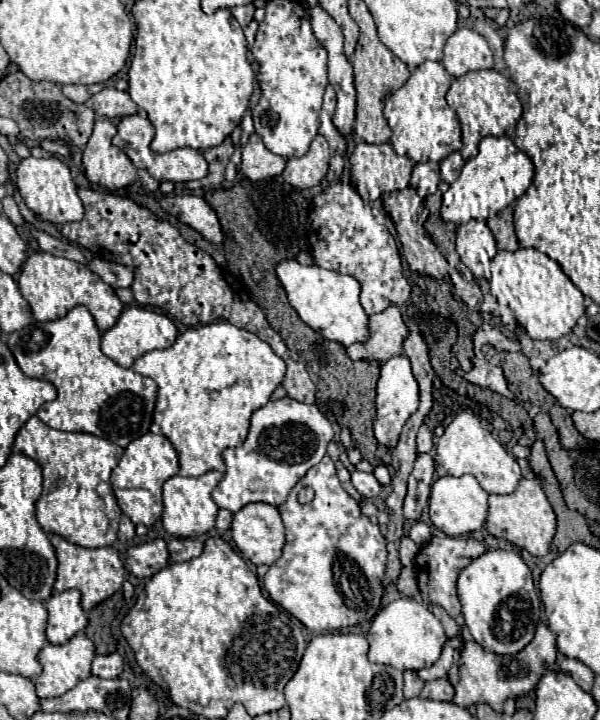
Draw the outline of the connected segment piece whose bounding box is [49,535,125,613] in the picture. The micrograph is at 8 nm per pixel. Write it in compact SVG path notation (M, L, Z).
M49 535L49 541L53 543L55 553L57 553L57 561L59 561L57 579L55 579L53 589L55 591L79 589L81 591L81 607L85 613L121 589L123 579L125 579L125 567L123 567L121 555L113 547L85 549L75 543L69 543L61 535Z

